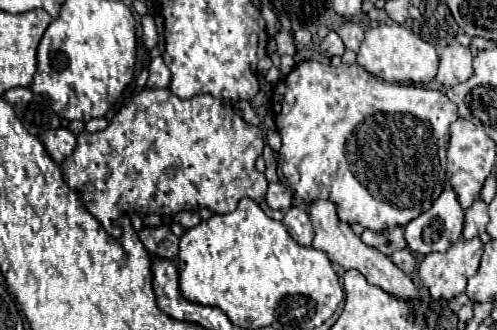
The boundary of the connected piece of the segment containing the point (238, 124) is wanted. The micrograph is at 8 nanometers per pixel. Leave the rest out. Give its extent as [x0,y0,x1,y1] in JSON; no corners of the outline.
[60,88,268,238]

